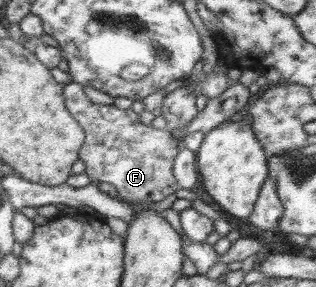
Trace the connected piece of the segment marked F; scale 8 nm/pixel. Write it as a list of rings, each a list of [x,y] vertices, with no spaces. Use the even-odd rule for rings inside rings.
[[[68,83],[63,88],[66,110],[85,134],[78,158],[86,165],[85,173],[93,180],[108,182],[118,191],[118,200],[160,202],[174,194],[179,184],[173,175],[173,162],[179,153],[179,139],[170,131],[140,122],[137,112],[115,105],[96,104],[86,96],[83,86]]]

